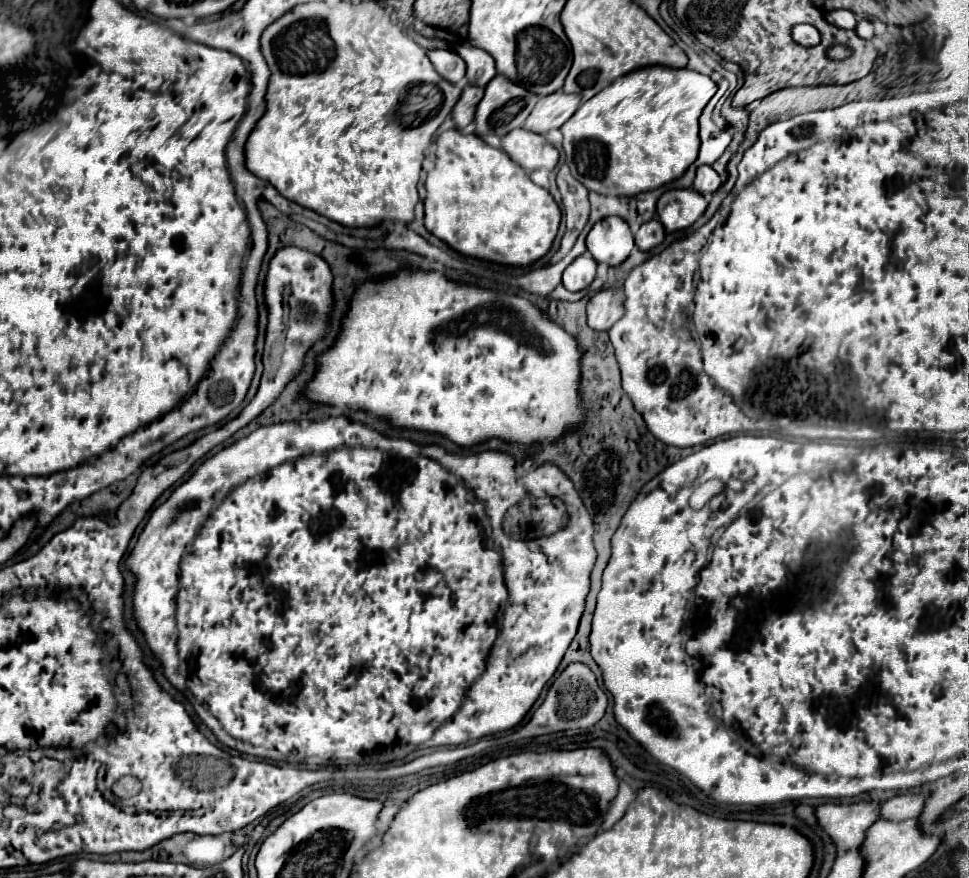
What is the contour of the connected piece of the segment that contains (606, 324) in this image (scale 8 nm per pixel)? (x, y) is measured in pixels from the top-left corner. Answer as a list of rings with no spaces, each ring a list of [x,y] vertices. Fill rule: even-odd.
[[[621,290],[597,292],[587,304],[589,328],[595,332],[607,332],[623,316],[623,298],[625,296]]]

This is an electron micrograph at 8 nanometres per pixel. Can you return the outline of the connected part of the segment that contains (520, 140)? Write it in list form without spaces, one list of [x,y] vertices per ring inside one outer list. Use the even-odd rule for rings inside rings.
[[[523,128],[511,130],[503,138],[503,148],[513,162],[517,162],[525,172],[535,172],[539,168],[553,170],[559,164],[559,152],[545,144],[545,138],[527,132]]]

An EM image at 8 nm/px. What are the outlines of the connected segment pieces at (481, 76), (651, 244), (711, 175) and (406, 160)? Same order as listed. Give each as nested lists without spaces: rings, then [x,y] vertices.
[[[463,42],[457,50],[459,56],[463,56],[467,64],[467,74],[465,74],[465,84],[485,88],[491,78],[495,78],[495,62],[489,54],[485,54],[481,48],[471,46],[469,42]]]
[[[651,220],[651,222],[643,224],[639,228],[639,232],[635,234],[635,244],[641,252],[647,252],[647,250],[659,246],[663,240],[665,240],[665,230],[659,220]]]
[[[701,166],[701,168],[697,170],[697,178],[695,178],[695,182],[693,182],[693,190],[699,192],[699,194],[703,194],[705,198],[711,198],[711,194],[713,194],[715,190],[719,190],[721,184],[723,184],[723,182],[721,182],[719,174],[717,174],[711,166]]]
[[[307,2],[301,6],[295,6],[295,10],[287,12],[283,18],[275,20],[261,36],[261,52],[271,68],[271,82],[267,90],[267,112],[257,122],[255,130],[251,132],[251,138],[245,144],[245,162],[255,176],[267,180],[281,192],[281,196],[289,198],[291,202],[309,208],[321,216],[327,216],[333,222],[339,222],[343,226],[351,228],[371,228],[379,226],[387,220],[391,222],[403,222],[409,224],[413,220],[415,204],[419,202],[417,194],[417,182],[421,174],[421,164],[425,160],[425,150],[433,142],[433,134],[443,124],[443,120],[449,116],[453,106],[457,104],[461,96],[461,88],[441,78],[433,64],[427,58],[427,52],[417,46],[399,26],[395,26],[389,16],[375,4],[375,2],[363,2],[359,6],[351,6],[349,2],[339,2],[337,6],[329,8],[325,2]]]

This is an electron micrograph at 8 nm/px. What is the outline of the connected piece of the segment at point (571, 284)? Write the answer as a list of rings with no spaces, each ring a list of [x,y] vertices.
[[[579,256],[563,272],[563,286],[569,292],[581,292],[581,290],[585,290],[593,282],[595,270],[597,270],[597,262],[593,258]]]

